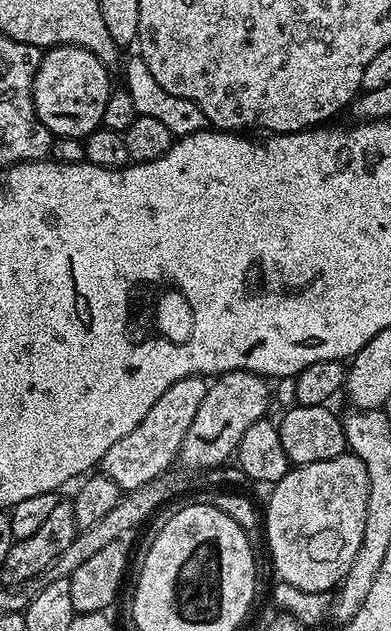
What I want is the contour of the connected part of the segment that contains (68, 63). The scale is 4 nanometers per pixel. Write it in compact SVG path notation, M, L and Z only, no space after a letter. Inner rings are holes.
M53 46L41 57L32 85L32 99L38 120L62 138L85 139L101 125L106 102L114 91L108 79L109 67L81 46Z

